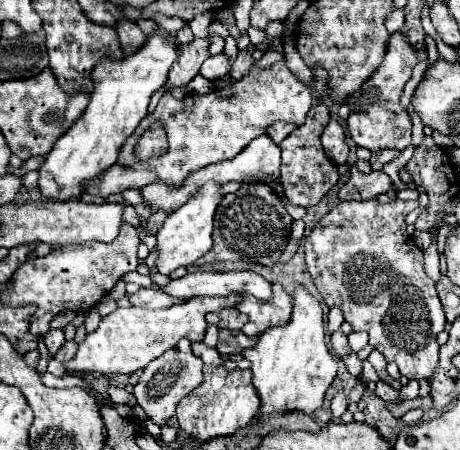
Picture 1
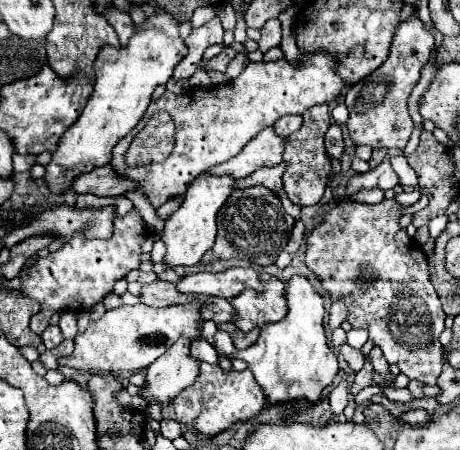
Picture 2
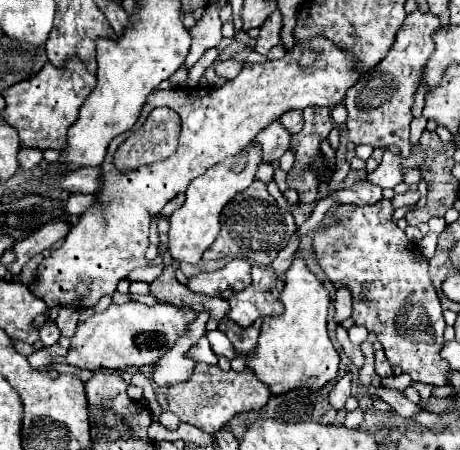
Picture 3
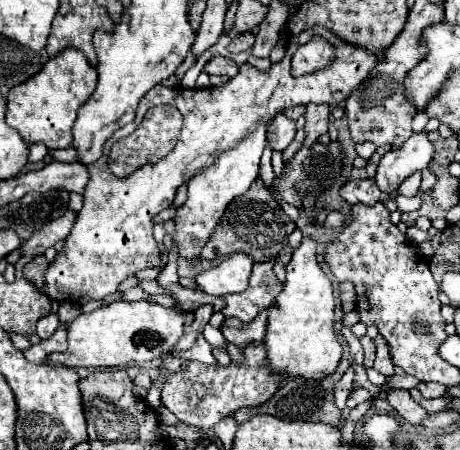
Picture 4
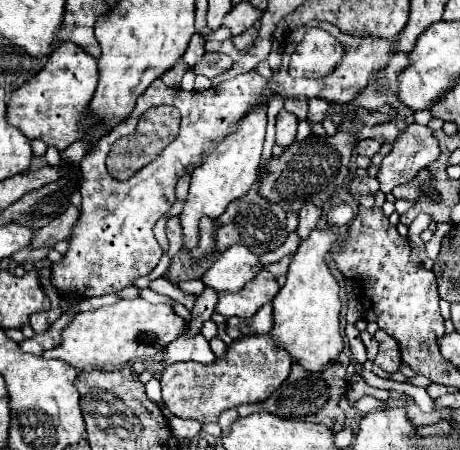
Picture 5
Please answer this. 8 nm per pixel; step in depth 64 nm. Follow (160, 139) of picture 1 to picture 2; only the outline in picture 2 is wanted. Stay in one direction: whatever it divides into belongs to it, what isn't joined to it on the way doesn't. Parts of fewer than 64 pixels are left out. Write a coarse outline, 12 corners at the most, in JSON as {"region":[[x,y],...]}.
{"region":[[156,112],[128,148],[128,166],[162,162],[174,122]]}

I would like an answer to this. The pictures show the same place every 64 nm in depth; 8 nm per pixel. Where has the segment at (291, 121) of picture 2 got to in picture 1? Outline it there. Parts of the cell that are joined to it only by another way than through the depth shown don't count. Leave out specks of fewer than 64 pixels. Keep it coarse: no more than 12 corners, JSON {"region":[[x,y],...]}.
{"region":[[284,122],[272,124],[266,134],[280,144],[292,130],[294,124]]}

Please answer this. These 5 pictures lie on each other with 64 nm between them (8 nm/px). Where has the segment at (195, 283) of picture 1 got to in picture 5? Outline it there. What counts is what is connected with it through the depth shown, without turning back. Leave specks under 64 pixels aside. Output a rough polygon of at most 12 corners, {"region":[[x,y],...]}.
{"region":[[242,244],[218,254],[200,278],[216,292],[240,292],[258,272]]}

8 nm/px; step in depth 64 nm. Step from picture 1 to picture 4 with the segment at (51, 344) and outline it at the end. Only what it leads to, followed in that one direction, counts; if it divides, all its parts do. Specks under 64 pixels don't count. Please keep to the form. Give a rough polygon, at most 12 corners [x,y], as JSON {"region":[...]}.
{"region":[[56,314],[38,320],[38,336],[48,340],[60,326]]}

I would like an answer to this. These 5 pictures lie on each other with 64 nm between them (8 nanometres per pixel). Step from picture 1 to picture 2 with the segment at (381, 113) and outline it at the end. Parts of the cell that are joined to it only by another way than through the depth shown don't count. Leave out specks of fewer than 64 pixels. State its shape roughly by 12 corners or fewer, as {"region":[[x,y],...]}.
{"region":[[396,28],[388,60],[348,88],[354,144],[404,150],[406,100],[434,36]]}

